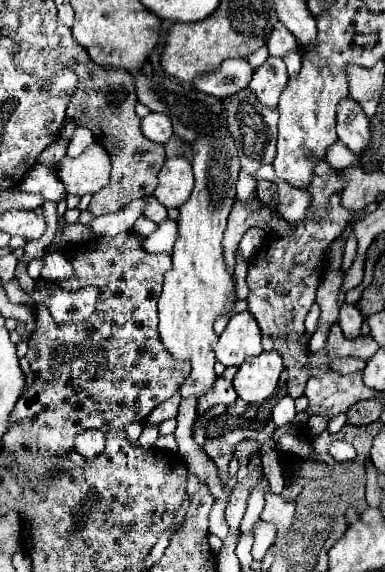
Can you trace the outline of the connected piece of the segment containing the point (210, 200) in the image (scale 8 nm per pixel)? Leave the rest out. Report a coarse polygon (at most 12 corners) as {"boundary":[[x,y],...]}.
{"boundary":[[192,143],[158,333],[192,371],[180,395],[212,389],[214,321],[236,305],[222,235],[238,149]]}

